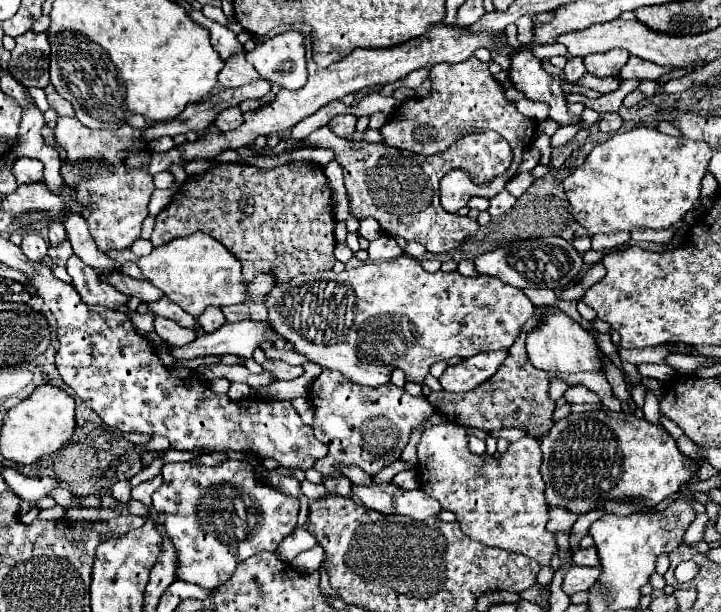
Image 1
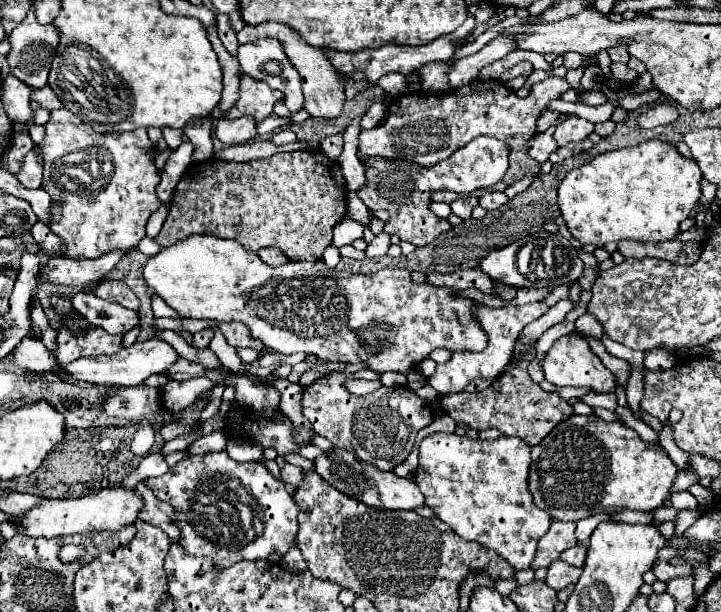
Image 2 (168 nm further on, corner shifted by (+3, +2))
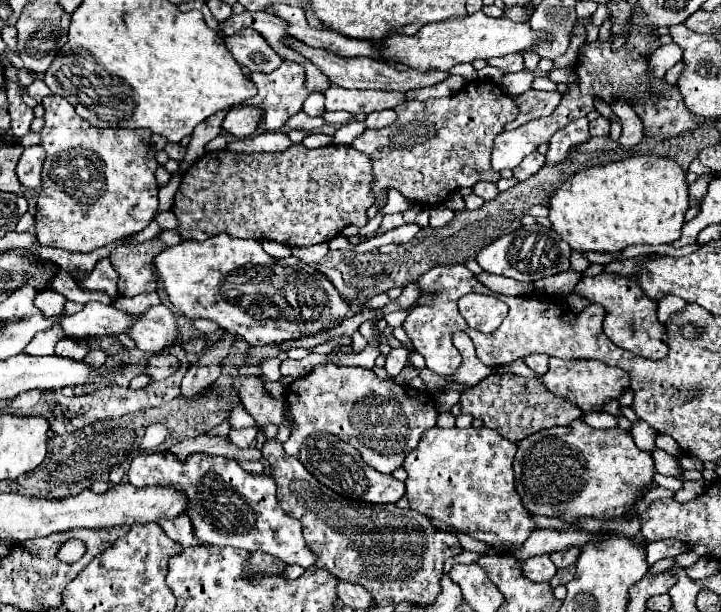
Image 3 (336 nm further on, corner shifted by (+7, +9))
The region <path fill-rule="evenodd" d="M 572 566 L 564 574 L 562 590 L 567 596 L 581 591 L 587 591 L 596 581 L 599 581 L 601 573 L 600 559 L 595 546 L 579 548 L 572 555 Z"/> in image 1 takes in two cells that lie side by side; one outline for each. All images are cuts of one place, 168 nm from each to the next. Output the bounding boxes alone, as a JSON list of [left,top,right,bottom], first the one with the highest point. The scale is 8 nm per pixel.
[[571,547,600,567],[562,565,601,596]]

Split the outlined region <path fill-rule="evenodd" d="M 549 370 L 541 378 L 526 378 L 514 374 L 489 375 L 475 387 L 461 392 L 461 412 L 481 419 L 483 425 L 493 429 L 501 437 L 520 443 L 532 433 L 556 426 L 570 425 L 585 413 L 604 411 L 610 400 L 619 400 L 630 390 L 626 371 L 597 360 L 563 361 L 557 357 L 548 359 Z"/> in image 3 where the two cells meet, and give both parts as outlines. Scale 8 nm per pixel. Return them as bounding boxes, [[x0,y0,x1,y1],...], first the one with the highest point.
[[540,357,630,414],[458,374,582,443]]

